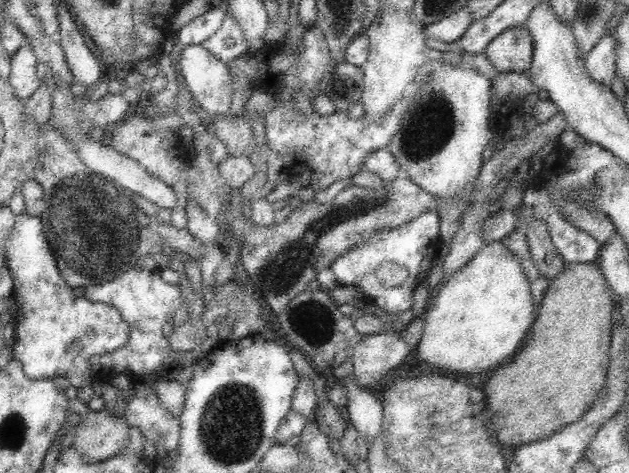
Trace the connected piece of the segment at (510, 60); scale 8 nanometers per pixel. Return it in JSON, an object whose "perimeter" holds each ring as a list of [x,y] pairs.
{"perimeter":[[[524,24],[503,30],[485,50],[499,73],[525,72],[530,69],[535,42]]]}

